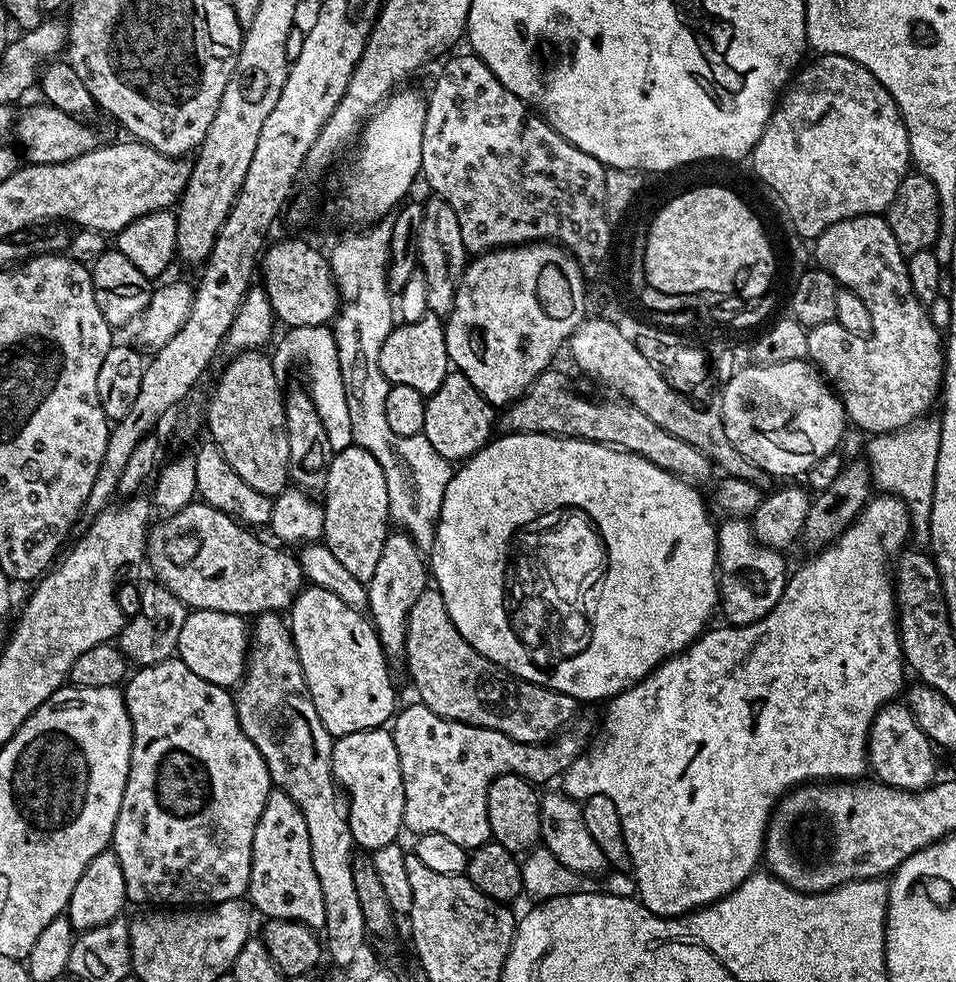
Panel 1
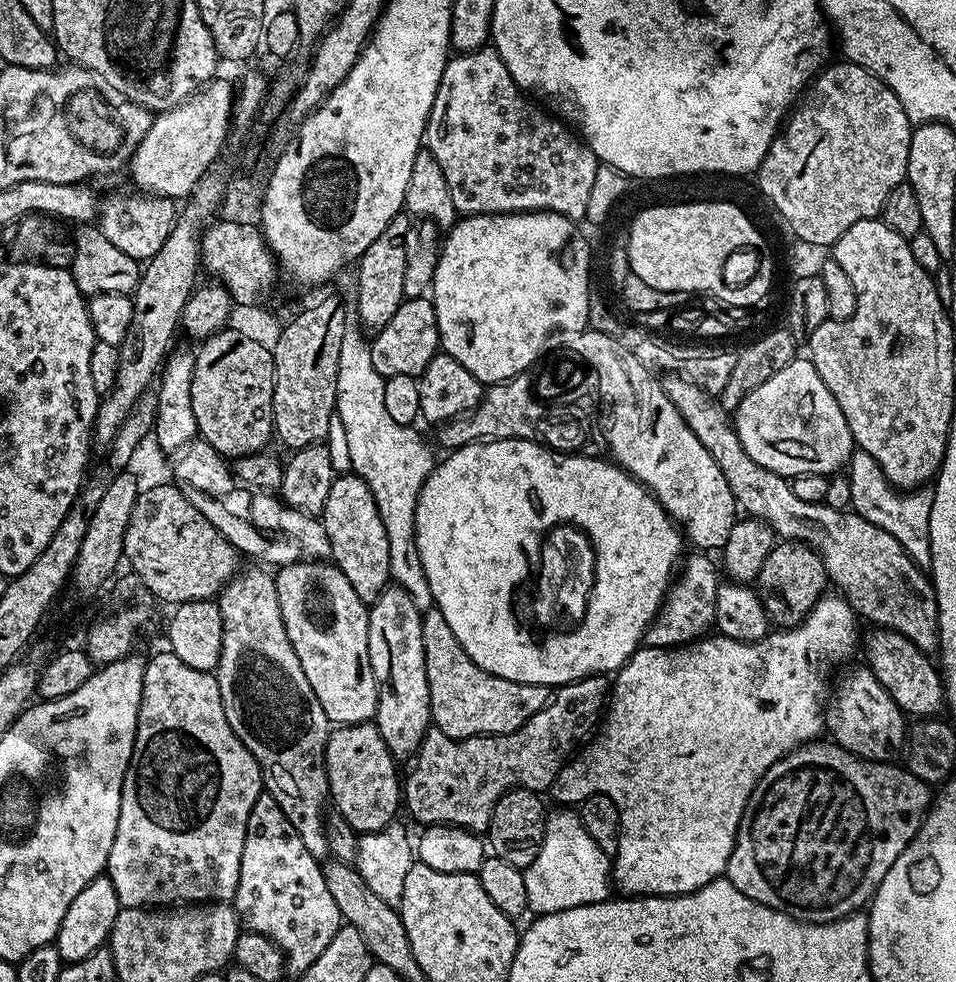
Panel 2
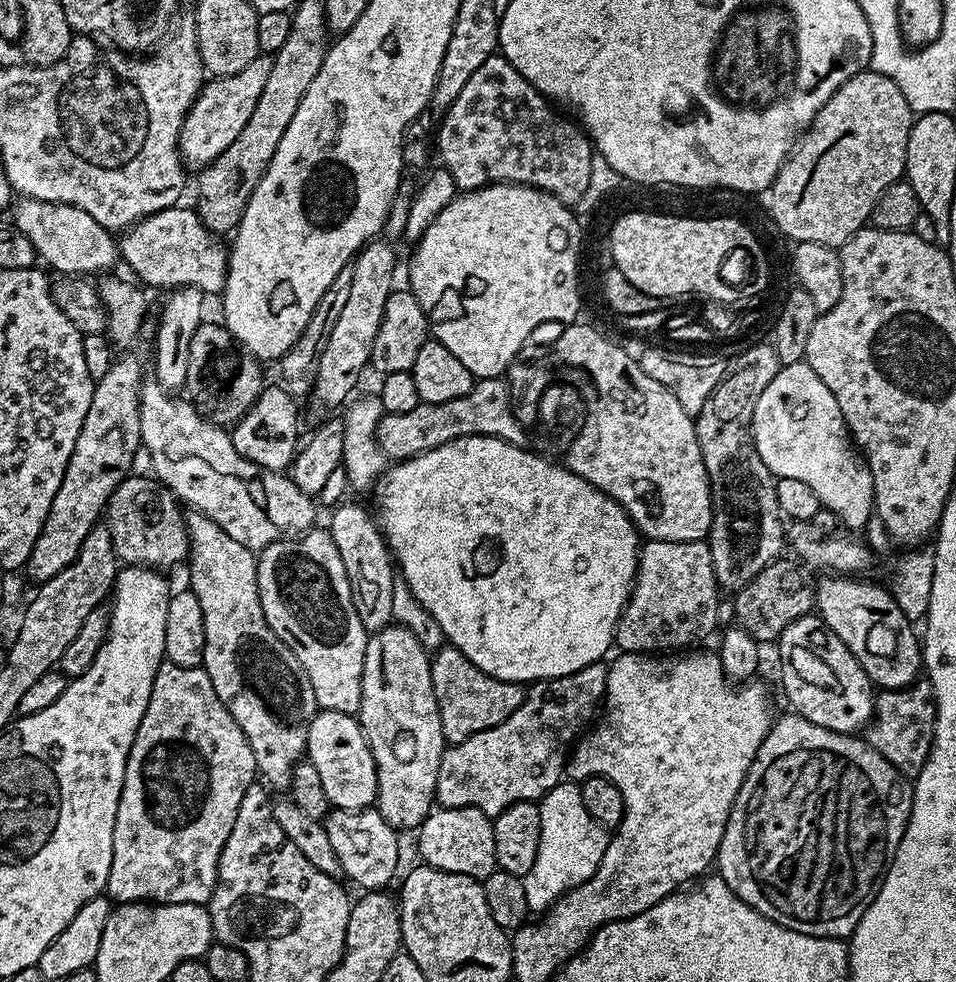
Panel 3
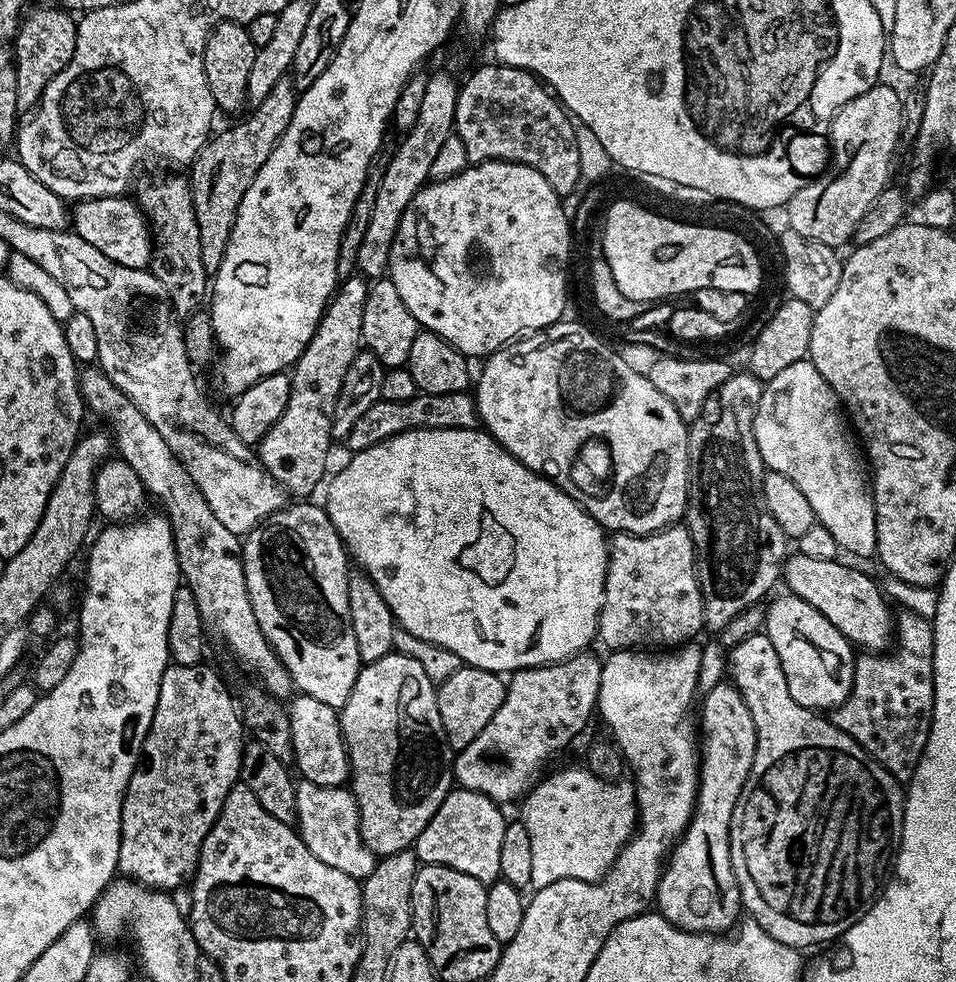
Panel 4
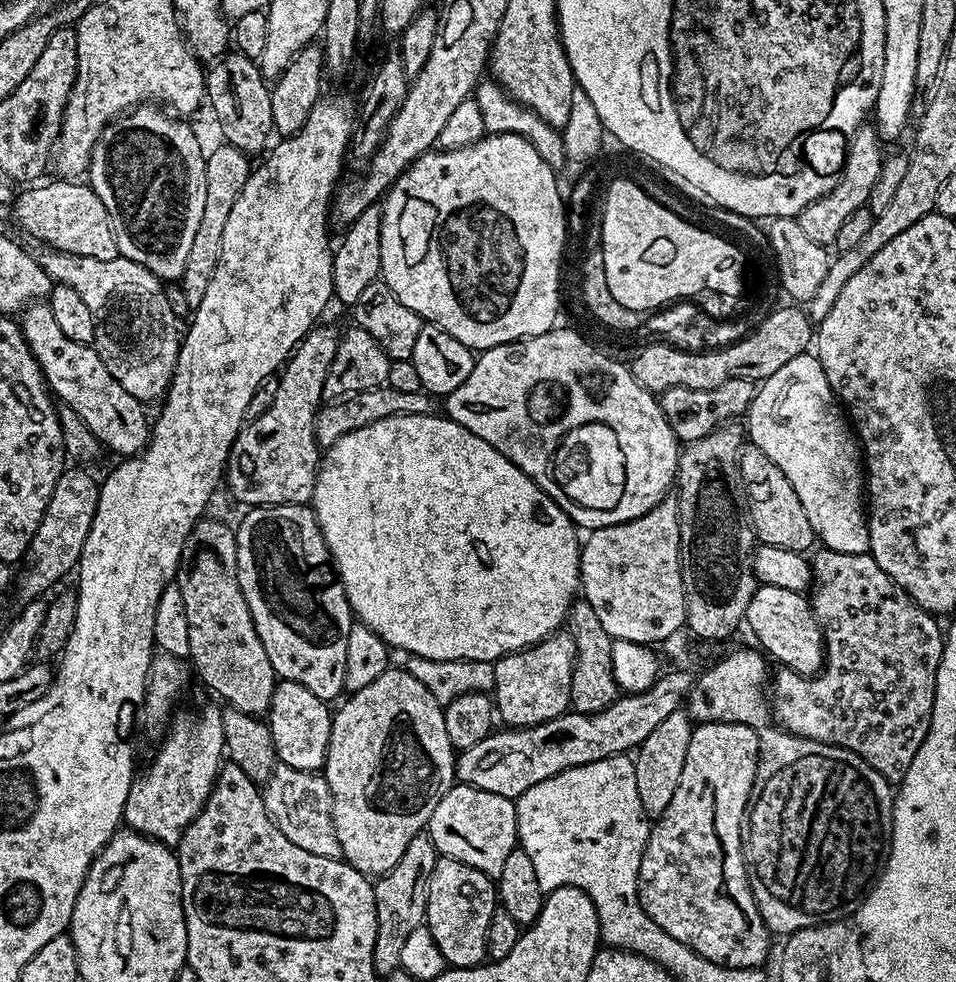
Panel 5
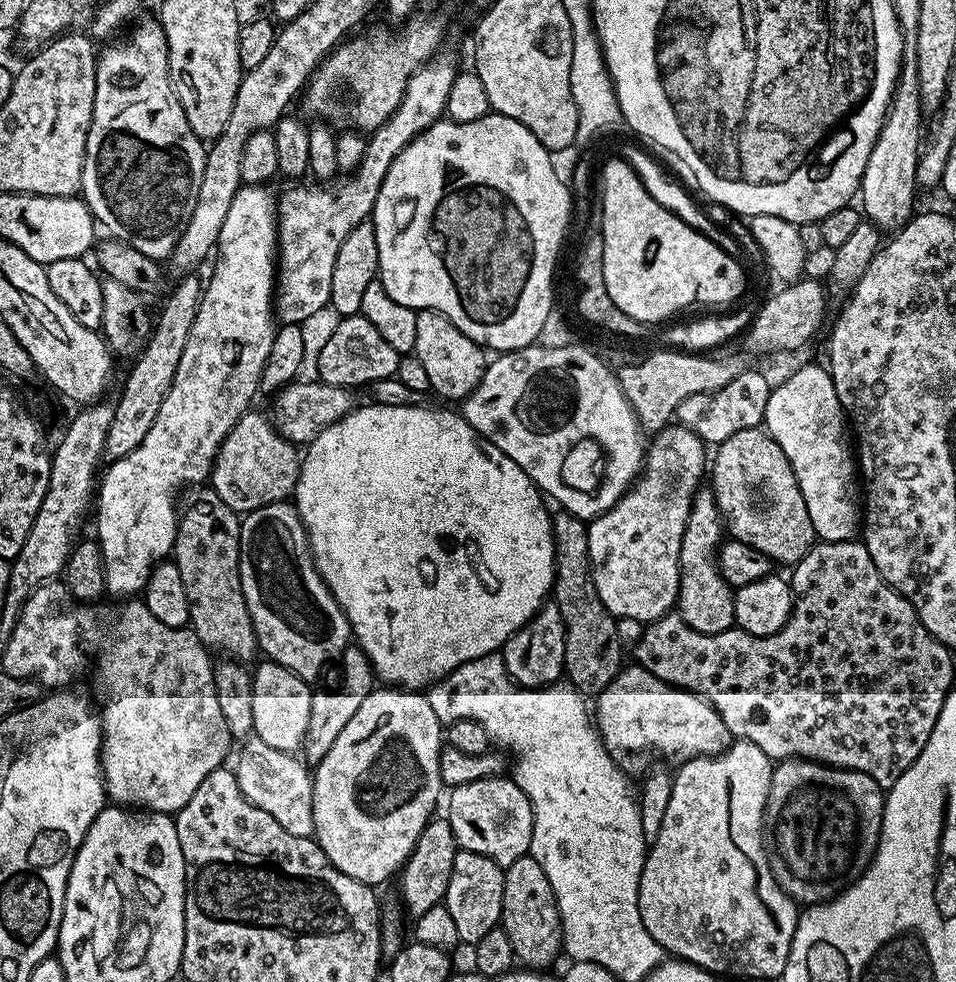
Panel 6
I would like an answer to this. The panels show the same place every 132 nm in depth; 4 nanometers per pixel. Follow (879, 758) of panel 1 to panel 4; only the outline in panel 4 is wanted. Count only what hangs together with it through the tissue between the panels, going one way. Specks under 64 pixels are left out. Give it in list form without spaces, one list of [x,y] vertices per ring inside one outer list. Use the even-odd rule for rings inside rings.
[[[791,594],[783,595],[771,597],[772,605],[767,606],[764,613],[763,631],[770,638],[770,642],[774,642],[778,662],[782,662],[782,674],[786,674],[786,682],[790,686],[790,698],[794,698],[794,702],[813,710],[834,710],[839,704],[846,702],[854,686],[857,657],[854,645],[834,627],[830,618],[818,614],[818,610],[810,606],[810,602]]]

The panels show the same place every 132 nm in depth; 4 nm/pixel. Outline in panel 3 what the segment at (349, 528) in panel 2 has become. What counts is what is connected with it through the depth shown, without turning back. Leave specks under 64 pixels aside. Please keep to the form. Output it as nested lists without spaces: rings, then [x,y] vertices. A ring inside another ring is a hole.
[[[341,502],[331,509],[332,524],[330,531],[334,538],[334,546],[338,546],[338,555],[342,557],[342,566],[346,566],[346,578],[350,578],[350,594],[354,598],[354,610],[358,610],[358,619],[369,634],[381,632],[383,628],[393,623],[390,605],[394,602],[394,582],[398,578],[397,569],[384,534],[380,531],[379,523],[374,519],[373,513],[368,512],[360,504]]]

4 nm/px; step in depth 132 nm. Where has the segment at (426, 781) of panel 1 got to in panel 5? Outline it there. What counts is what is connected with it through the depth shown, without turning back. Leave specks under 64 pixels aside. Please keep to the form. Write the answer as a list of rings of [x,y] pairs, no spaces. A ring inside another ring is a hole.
[[[557,630],[544,640],[531,644],[528,648],[520,648],[504,656],[494,664],[494,712],[501,725],[509,728],[529,728],[542,722],[550,722],[550,718],[558,718],[569,711],[572,699],[570,698],[570,678],[574,674],[576,661],[576,647],[574,638],[566,630]]]

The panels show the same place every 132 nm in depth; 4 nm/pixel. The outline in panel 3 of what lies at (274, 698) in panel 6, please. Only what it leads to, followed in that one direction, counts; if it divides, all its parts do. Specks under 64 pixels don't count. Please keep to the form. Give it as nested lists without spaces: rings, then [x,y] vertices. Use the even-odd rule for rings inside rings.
[[[329,708],[317,711],[316,717],[310,722],[308,731],[308,747],[306,759],[312,763],[314,770],[322,778],[322,787],[326,790],[326,798],[333,809],[341,808],[347,812],[363,812],[376,803],[378,790],[378,774],[374,766],[374,754],[366,742],[364,732],[360,729],[359,719],[353,714],[342,714]]]

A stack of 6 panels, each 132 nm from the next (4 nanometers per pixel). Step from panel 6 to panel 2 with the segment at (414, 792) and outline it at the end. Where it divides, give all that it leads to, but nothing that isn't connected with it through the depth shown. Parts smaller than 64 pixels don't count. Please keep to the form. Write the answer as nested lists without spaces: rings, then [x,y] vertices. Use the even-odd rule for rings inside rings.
[[[389,586],[368,608],[368,653],[378,686],[375,726],[393,757],[415,757],[429,730],[432,711],[422,650],[422,613],[406,590]]]

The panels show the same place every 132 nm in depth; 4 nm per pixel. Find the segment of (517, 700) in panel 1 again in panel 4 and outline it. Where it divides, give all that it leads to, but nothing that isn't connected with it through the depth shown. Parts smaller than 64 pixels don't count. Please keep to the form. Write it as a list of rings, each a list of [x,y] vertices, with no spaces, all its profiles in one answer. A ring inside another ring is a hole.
[[[461,666],[450,674],[438,685],[436,689],[436,701],[438,702],[438,718],[442,718],[442,730],[446,734],[446,742],[453,753],[458,753],[482,730],[486,730],[486,722],[498,714],[498,706],[506,698],[506,680],[499,672],[482,670],[481,668],[469,668]]]

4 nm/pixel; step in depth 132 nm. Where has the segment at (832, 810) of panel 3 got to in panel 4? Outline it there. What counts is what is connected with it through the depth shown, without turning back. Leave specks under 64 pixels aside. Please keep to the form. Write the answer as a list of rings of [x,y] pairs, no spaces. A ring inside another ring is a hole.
[[[758,631],[727,649],[727,675],[742,694],[750,710],[750,718],[754,718],[756,727],[754,762],[750,766],[750,774],[744,783],[730,826],[730,856],[736,881],[740,887],[740,903],[743,911],[751,919],[756,920],[758,926],[762,926],[762,930],[770,934],[770,938],[791,948],[805,950],[804,948],[810,947],[811,944],[824,944],[827,940],[835,942],[846,930],[850,930],[850,926],[854,926],[854,922],[858,922],[867,914],[869,906],[876,901],[876,897],[880,895],[889,879],[904,821],[905,789],[877,760],[872,759],[866,750],[862,750],[862,746],[858,746],[858,742],[854,742],[850,734],[838,730],[838,726],[834,726],[827,715],[802,706],[794,702],[794,698],[790,698],[790,686],[786,682],[786,674],[782,674],[782,662],[778,662],[774,642],[770,642],[770,638],[763,631]]]

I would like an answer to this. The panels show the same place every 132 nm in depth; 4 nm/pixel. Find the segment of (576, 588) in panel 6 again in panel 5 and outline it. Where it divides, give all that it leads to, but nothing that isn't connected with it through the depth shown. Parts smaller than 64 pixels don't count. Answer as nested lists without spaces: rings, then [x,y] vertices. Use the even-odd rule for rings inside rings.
[[[583,598],[572,601],[572,608],[568,612],[566,621],[566,631],[574,638],[576,647],[574,674],[570,678],[571,711],[601,712],[606,710],[606,706],[614,703],[618,695],[612,665],[612,636],[606,634],[606,629],[598,619],[594,606],[590,606]]]

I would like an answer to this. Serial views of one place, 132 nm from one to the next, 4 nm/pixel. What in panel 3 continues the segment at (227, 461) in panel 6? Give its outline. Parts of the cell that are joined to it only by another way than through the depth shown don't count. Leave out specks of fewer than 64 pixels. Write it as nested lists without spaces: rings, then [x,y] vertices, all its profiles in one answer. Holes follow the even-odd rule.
[[[377,238],[365,244],[351,261],[354,268],[351,291],[327,339],[326,350],[322,352],[318,374],[310,393],[312,412],[319,418],[327,417],[331,408],[338,407],[340,403],[343,405],[357,391],[356,383],[364,368],[366,372],[369,367],[374,337],[378,335],[378,326],[382,326],[382,310],[386,310],[386,298],[390,298],[394,290],[392,271],[396,268],[396,252],[391,247],[395,248],[387,239]]]

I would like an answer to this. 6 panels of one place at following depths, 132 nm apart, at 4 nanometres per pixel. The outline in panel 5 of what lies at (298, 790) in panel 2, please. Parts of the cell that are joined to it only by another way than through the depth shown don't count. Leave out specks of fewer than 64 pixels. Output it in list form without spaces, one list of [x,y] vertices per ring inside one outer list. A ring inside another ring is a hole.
[[[33,302],[23,309],[18,323],[28,343],[28,349],[34,354],[34,358],[40,363],[40,369],[44,371],[44,379],[48,381],[49,389],[54,393],[55,399],[60,404],[70,406],[86,426],[100,439],[101,445],[112,452],[117,452],[117,457],[127,458],[144,451],[144,445],[150,435],[150,416],[144,413],[145,405],[134,394],[129,394],[123,386],[118,386],[118,378],[106,370],[102,358],[98,358],[95,347],[74,342],[74,338],[66,338],[58,322],[54,318],[54,310],[46,302]]]

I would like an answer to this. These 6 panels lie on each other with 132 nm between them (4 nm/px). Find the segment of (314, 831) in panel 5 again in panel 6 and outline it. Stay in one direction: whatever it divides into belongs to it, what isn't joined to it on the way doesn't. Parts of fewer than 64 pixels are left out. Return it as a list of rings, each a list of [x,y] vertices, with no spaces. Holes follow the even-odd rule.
[[[255,738],[243,741],[240,757],[234,763],[234,771],[238,778],[238,786],[242,786],[242,794],[258,810],[266,810],[278,826],[290,830],[295,836],[312,836],[314,833],[314,806],[312,805],[312,777],[309,765],[303,759],[297,758],[293,753],[274,750],[274,746],[266,746],[266,742]]]

